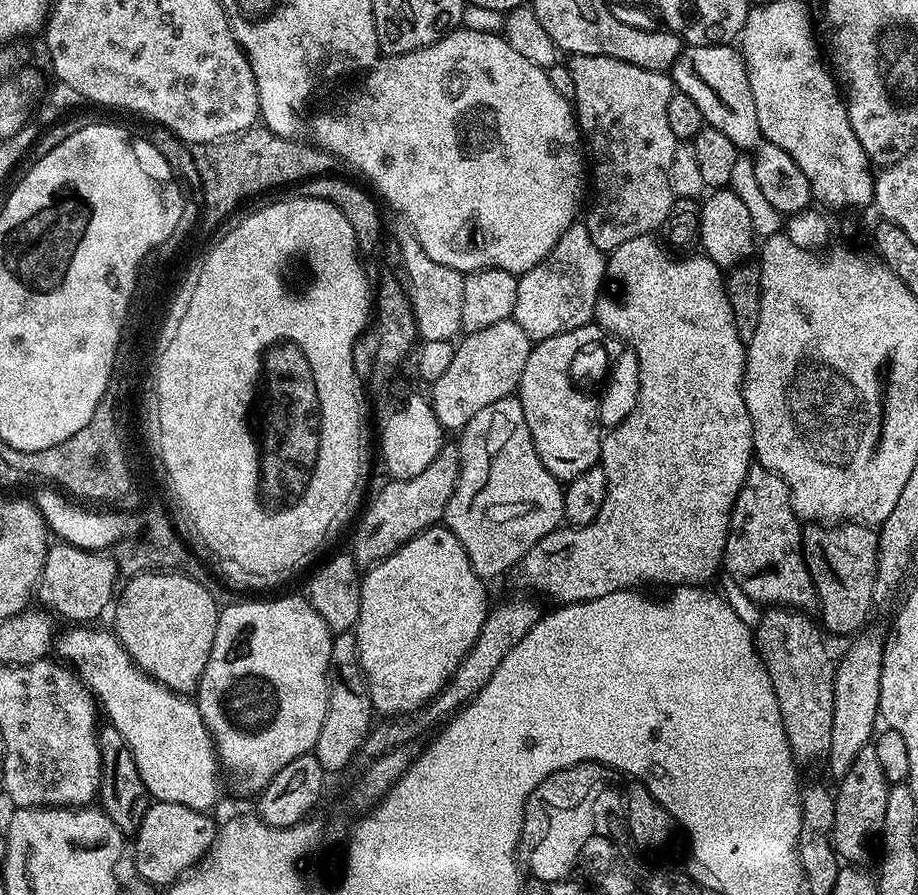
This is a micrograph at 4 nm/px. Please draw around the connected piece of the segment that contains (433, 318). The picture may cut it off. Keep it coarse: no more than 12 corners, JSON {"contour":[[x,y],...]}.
{"contour":[[397,224],[419,339],[455,341],[464,276]]}

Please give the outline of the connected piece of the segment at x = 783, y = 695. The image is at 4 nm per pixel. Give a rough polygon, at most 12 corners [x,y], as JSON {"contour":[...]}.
{"contour":[[772,606],[754,626],[800,766],[823,761],[836,664],[813,617]]}

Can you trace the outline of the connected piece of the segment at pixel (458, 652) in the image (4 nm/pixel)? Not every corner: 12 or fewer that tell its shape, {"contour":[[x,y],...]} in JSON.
{"contour":[[443,526],[363,573],[373,709],[417,712],[488,617]]}

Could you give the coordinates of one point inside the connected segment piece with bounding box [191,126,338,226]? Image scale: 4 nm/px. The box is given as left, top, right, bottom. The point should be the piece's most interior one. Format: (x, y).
(234, 168)

